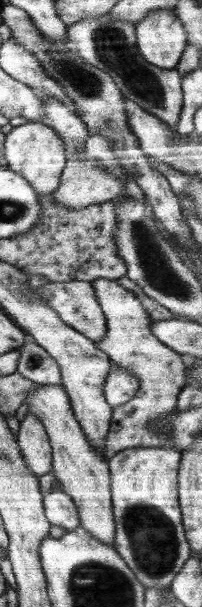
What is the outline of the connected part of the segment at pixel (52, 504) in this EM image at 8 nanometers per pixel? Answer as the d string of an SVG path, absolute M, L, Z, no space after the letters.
M55 489L43 497L44 512L55 527L74 531L79 527L80 512L70 494Z

